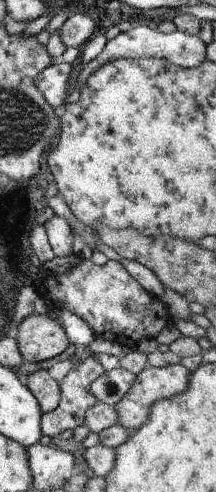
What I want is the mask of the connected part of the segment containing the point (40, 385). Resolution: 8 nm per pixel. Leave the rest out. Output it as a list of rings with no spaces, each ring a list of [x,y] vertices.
[[[46,369],[32,372],[26,378],[26,388],[34,396],[34,400],[40,406],[40,412],[47,413],[58,406],[60,400],[60,389]]]

